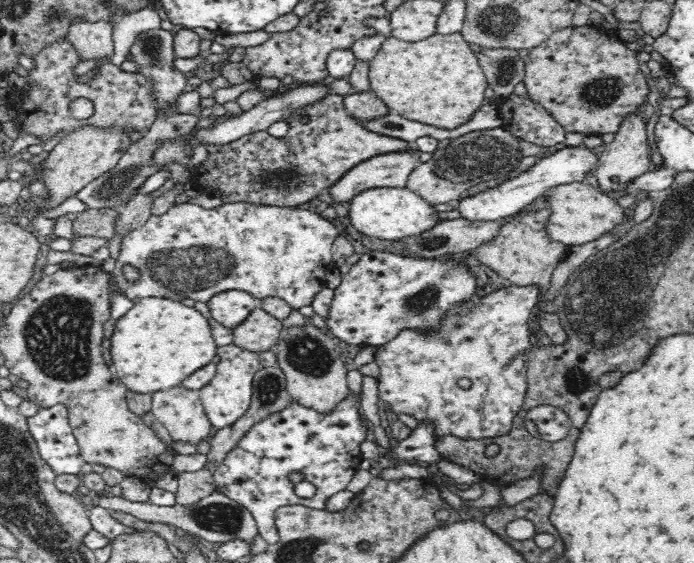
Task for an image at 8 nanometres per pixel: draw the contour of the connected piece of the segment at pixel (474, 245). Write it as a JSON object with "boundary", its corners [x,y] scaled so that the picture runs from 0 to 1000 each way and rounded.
{"boundary":[[[654,387],[654,391],[634,391],[625,396],[625,401],[605,410],[588,421],[579,421],[571,426],[576,433],[576,446],[588,451],[591,456],[634,456],[654,449],[683,444],[700,433],[702,426],[713,421],[719,407],[719,394],[676,394],[669,387]]]}

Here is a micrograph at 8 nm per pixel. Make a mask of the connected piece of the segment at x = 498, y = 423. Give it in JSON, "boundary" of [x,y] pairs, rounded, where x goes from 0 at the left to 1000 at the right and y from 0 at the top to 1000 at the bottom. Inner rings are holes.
{"boundary":[[[738,506],[728,513],[715,515],[705,524],[686,531],[686,540],[677,542],[680,554],[677,561],[663,561],[660,558],[651,567],[644,567],[637,579],[634,579],[634,600],[621,600],[615,593],[604,593],[604,590],[579,588],[571,600],[562,604],[559,611],[543,616],[540,643],[548,655],[548,668],[543,673],[545,703],[558,718],[561,734],[569,741],[576,732],[591,735],[602,744],[602,750],[622,744],[628,755],[628,778],[640,773],[654,773],[663,778],[709,778],[720,773],[728,773],[739,753],[745,732],[752,725],[756,712],[756,700],[759,694],[759,654],[761,654],[761,629],[764,629],[765,607],[761,599],[761,575],[764,554],[767,547],[778,535],[778,506],[746,508]],[[661,671],[676,671],[680,684],[676,691],[664,691],[659,687],[659,675]]]}

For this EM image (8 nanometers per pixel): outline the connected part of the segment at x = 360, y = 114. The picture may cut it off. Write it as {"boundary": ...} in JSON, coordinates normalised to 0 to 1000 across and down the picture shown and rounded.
{"boundary":[[[535,160],[494,171],[494,190],[517,218],[553,210],[562,201],[561,192]]]}

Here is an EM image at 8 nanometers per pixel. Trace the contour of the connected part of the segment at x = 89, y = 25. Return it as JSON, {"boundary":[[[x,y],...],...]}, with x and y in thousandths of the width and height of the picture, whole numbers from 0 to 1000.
{"boundary":[[[107,30],[97,46],[94,64],[112,87],[118,107],[159,101],[163,94],[163,44],[154,37],[140,43],[124,30]]]}

